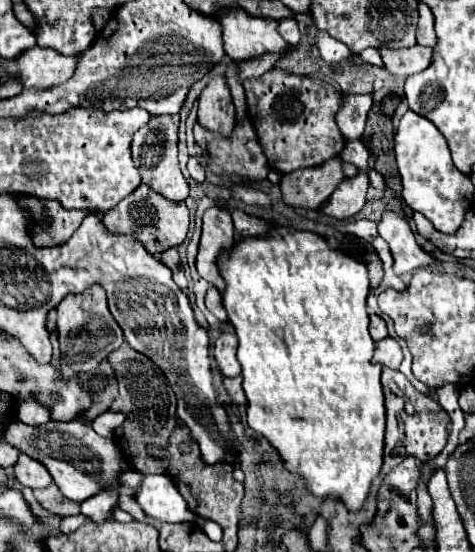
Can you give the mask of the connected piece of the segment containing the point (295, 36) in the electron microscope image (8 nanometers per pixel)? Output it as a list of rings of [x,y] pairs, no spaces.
[[[280,19],[278,21],[278,33],[294,47],[298,45],[301,39],[301,33],[295,19]]]

